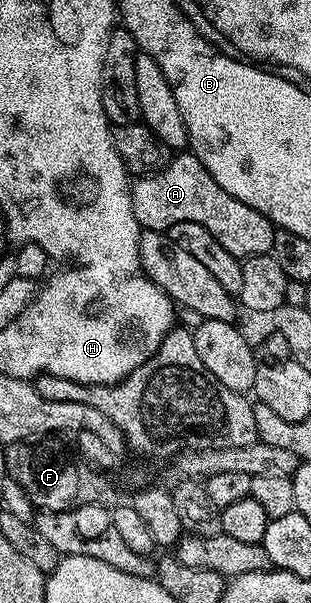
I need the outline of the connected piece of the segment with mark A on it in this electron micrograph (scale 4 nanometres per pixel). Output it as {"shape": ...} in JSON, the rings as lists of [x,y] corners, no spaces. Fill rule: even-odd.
{"shape":[[[191,151],[177,152],[165,169],[137,176],[130,188],[134,219],[138,219],[141,230],[166,231],[174,223],[202,223],[230,255],[247,259],[271,254],[276,226],[266,215],[254,211],[254,207],[246,207],[242,199],[234,199],[234,195],[222,191],[222,187],[214,183],[214,175],[202,167]]]}

